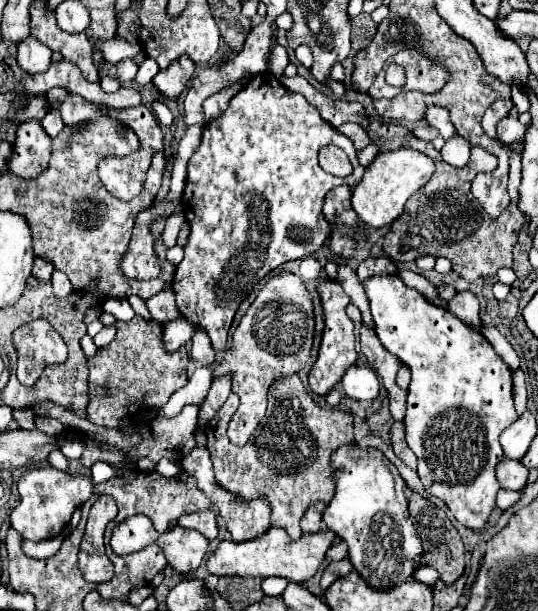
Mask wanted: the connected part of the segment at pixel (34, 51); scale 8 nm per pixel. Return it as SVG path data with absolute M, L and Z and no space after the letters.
M30 35L18 43L16 61L26 73L40 73L46 71L52 63L52 51Z

